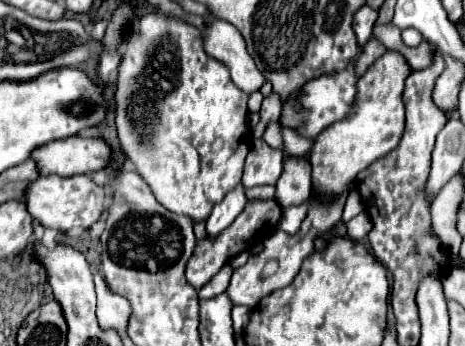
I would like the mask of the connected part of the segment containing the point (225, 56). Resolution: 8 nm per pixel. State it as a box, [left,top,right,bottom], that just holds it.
[203,18,265,94]

